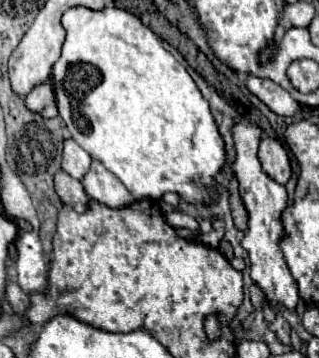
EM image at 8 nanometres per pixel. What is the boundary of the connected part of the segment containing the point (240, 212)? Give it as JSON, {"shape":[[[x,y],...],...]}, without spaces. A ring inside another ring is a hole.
{"shape":[[[230,177],[228,183],[228,193],[230,193],[230,207],[232,207],[232,217],[234,217],[234,225],[240,231],[248,229],[248,211],[244,207],[244,201],[238,193],[238,181],[234,177]]]}

